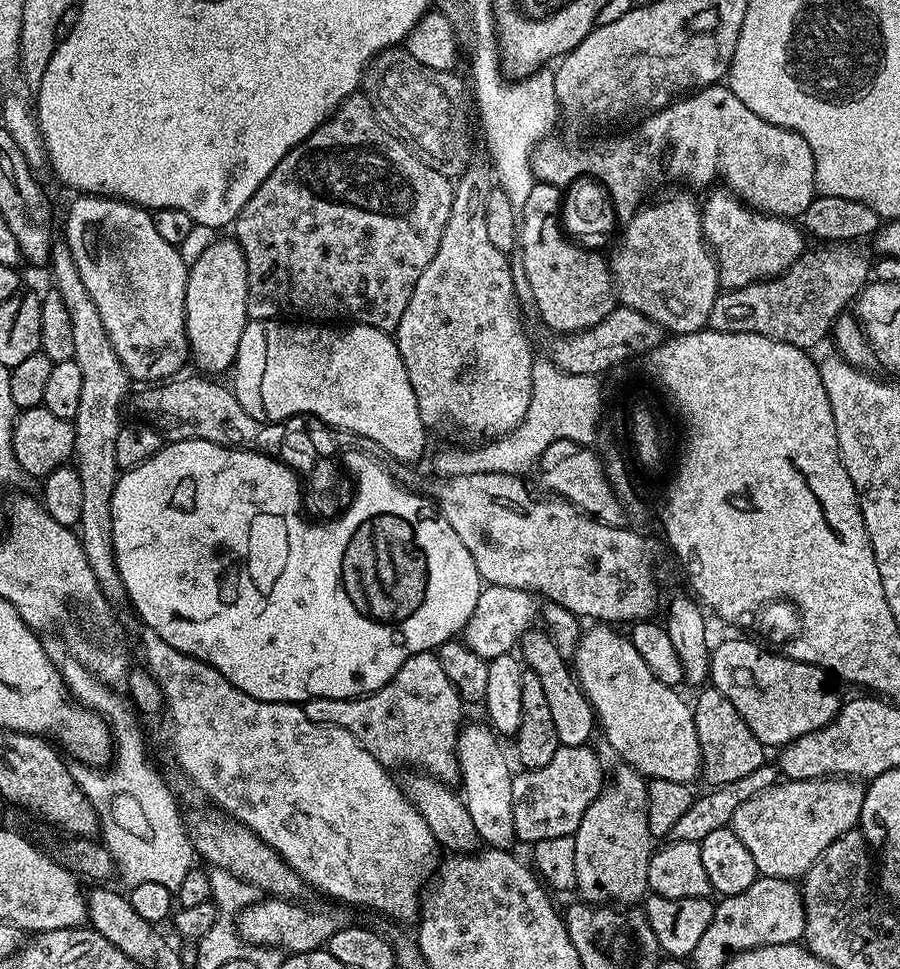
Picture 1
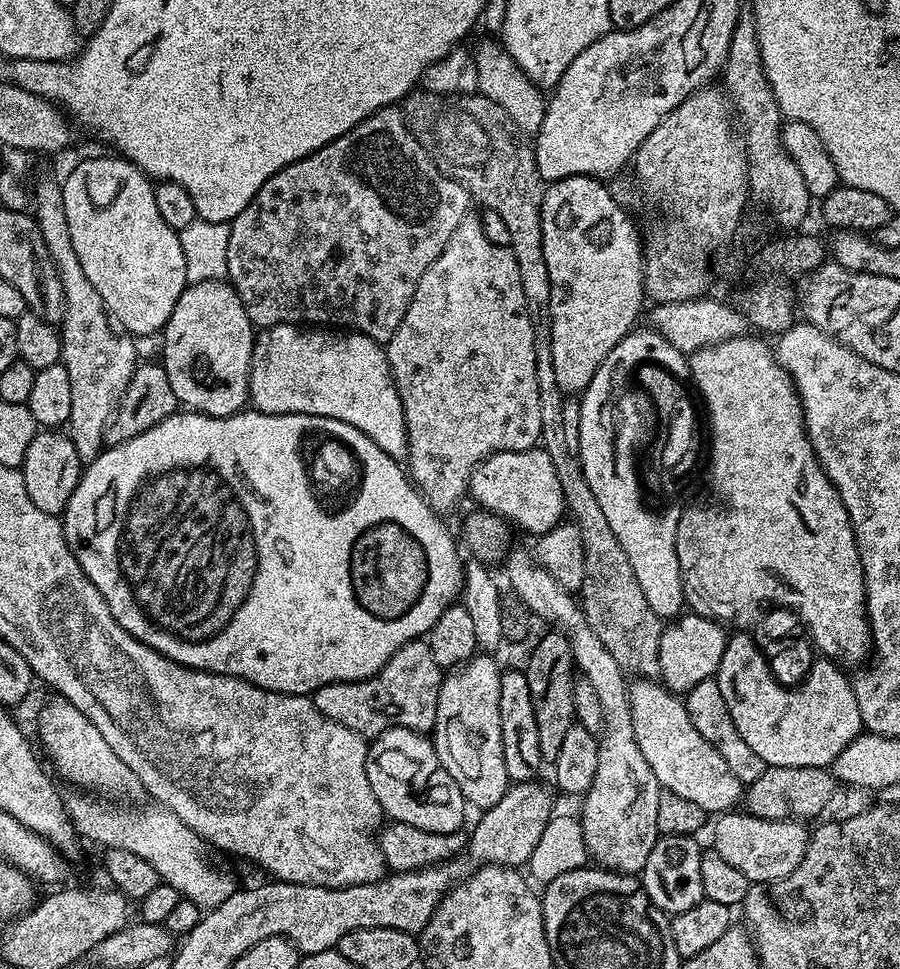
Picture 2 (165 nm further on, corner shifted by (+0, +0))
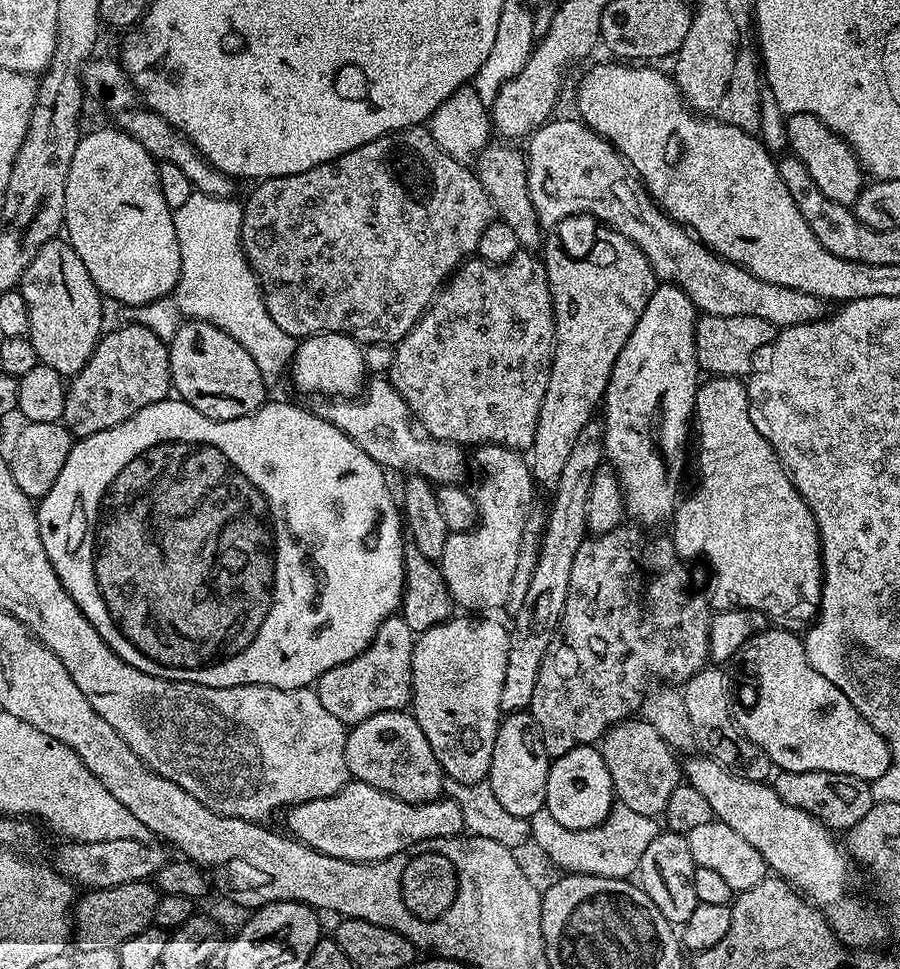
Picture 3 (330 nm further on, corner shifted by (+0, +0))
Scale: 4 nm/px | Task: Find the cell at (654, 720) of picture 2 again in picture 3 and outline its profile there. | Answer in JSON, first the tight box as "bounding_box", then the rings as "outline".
{"bounding_box":[682,754,872,945],"outline":[[[692,754],[682,764],[682,776],[686,783],[698,790],[699,794],[708,799],[715,819],[721,820],[730,830],[737,832],[762,858],[768,863],[769,869],[775,875],[787,880],[805,900],[811,900],[821,909],[832,925],[832,931],[840,937],[845,945],[864,944],[868,940],[868,931],[872,924],[868,921],[868,914],[858,901],[848,897],[848,864],[850,857],[843,847],[836,845],[833,829],[823,824],[818,818],[806,814],[806,810],[798,810],[798,806],[786,806],[771,783],[759,780],[747,780],[741,776],[734,776],[728,768],[723,768],[711,756]]]}

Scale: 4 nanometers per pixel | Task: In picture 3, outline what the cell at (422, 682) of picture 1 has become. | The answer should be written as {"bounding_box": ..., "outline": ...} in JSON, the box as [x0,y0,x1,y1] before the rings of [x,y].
{"bounding_box":[314,616,417,726],"outline":[[[388,616],[382,622],[382,626],[378,626],[366,651],[350,658],[350,662],[342,662],[342,666],[326,670],[326,674],[316,679],[314,691],[318,694],[318,702],[322,702],[322,706],[326,706],[326,711],[334,714],[334,718],[338,718],[345,726],[362,722],[379,712],[398,712],[407,709],[412,703],[412,659],[416,637],[417,633],[412,632],[410,626],[406,626],[403,616]]]}

